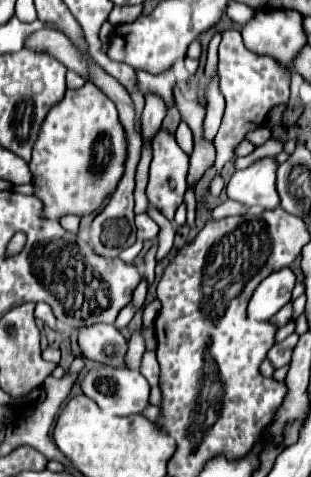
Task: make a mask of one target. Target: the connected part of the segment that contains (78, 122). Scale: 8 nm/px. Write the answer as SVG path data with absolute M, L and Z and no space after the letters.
M92 84L68 90L66 96L48 110L40 126L40 138L36 138L32 146L32 186L34 196L44 204L42 216L60 220L66 214L86 216L96 212L116 190L124 174L126 158L128 142L112 100Z

